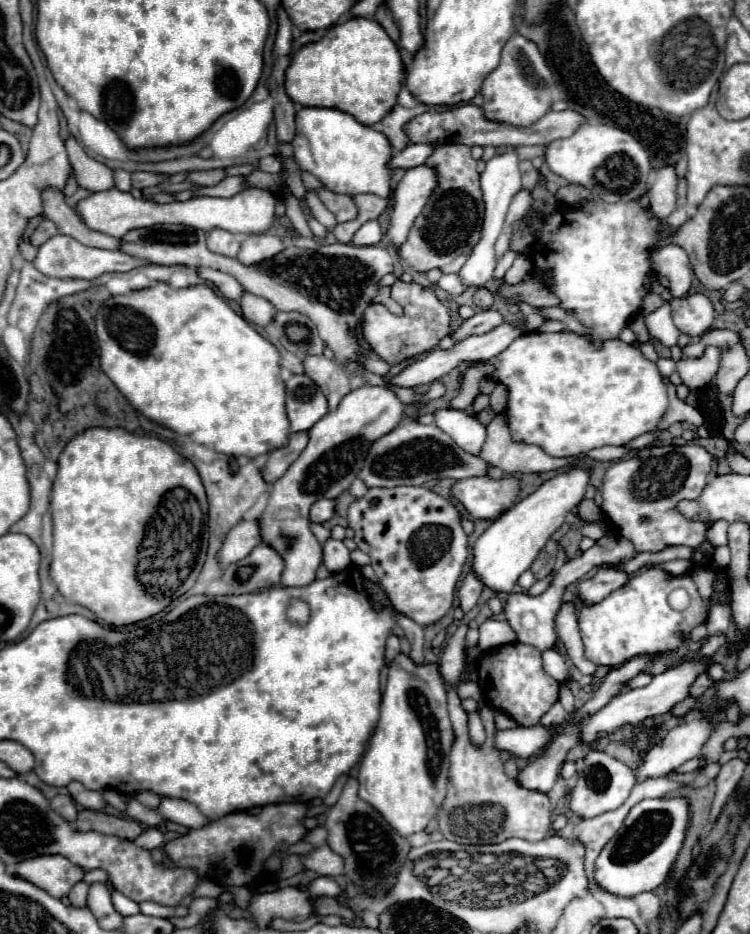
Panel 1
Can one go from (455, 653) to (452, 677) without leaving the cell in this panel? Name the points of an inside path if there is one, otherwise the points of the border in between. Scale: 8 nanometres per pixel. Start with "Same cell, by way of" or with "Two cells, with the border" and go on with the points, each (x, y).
Same cell, by way of (457, 665)

